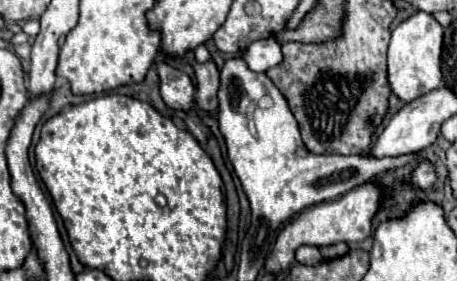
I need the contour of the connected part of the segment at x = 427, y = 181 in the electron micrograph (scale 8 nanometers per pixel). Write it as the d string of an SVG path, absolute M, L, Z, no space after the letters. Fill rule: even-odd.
M431 162L419 164L419 168L411 174L411 184L421 190L429 190L433 186L433 182L435 182L435 172L433 172Z

